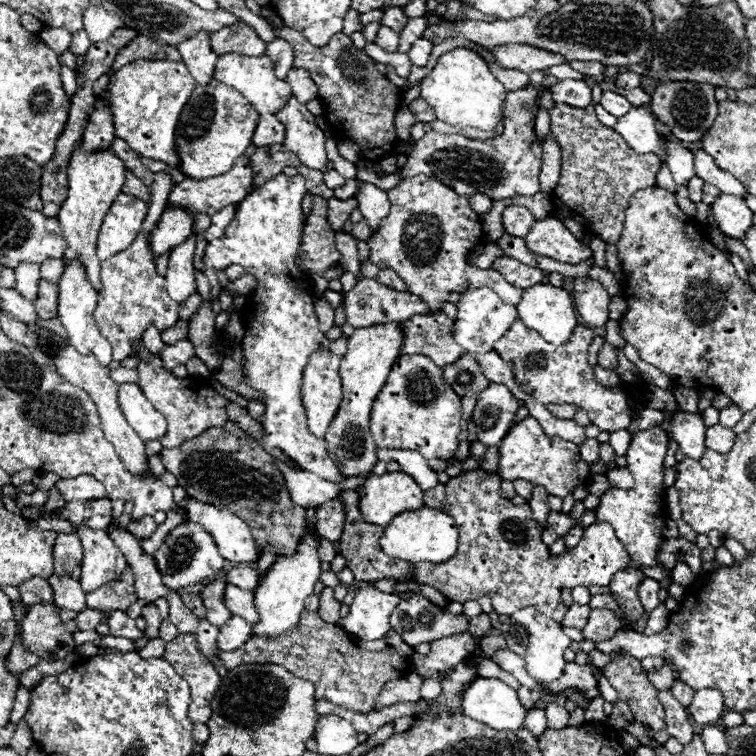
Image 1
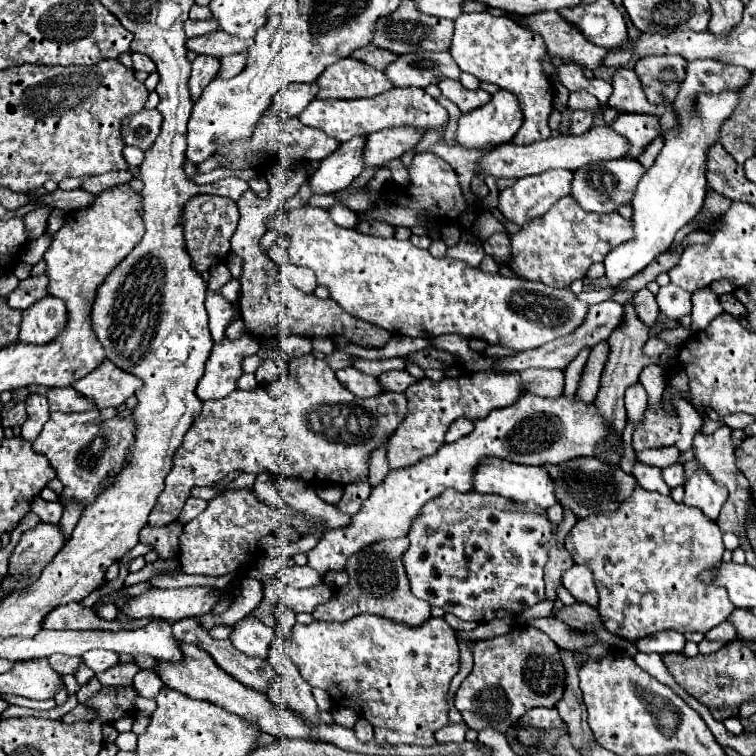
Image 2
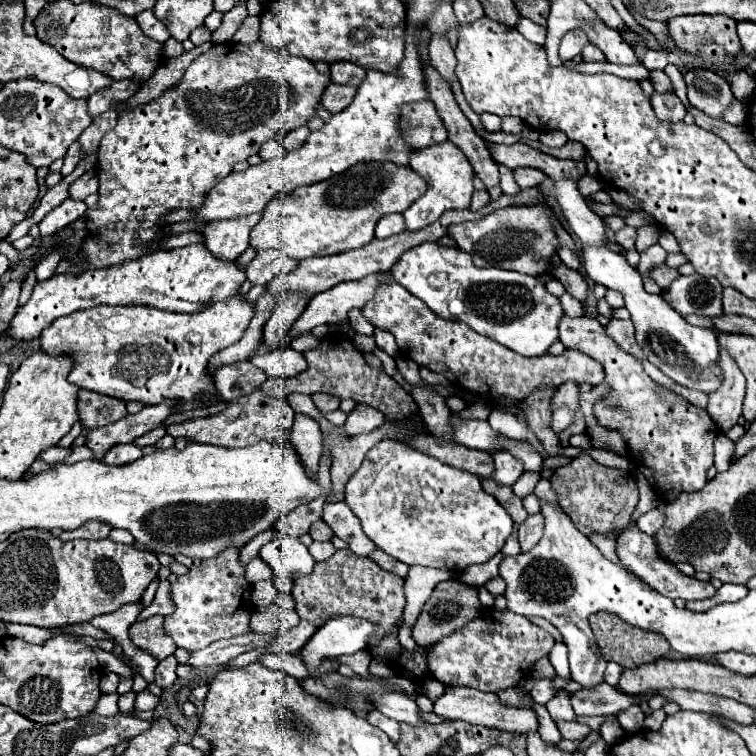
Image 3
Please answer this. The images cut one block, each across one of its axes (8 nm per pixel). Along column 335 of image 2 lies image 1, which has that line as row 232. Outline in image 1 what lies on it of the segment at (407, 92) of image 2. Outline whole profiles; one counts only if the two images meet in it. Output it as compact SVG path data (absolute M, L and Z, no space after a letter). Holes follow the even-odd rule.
M120 194L110 206L98 236L98 258L108 260L120 250L126 250L140 232L148 204L136 196Z

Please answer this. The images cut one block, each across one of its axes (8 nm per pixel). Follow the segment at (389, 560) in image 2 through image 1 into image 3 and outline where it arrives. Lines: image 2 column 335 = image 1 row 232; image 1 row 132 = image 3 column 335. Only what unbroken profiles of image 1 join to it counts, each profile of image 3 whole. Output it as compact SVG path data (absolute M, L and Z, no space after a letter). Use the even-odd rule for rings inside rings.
M348 548L336 550L332 558L318 562L312 574L296 578L292 594L296 600L298 616L312 622L318 628L336 616L356 616L372 620L372 624L376 624L380 632L372 636L372 640L368 640L368 648L378 646L386 636L392 634L406 604L404 580L400 580L400 576L380 568L374 560L366 556L356 556Z

